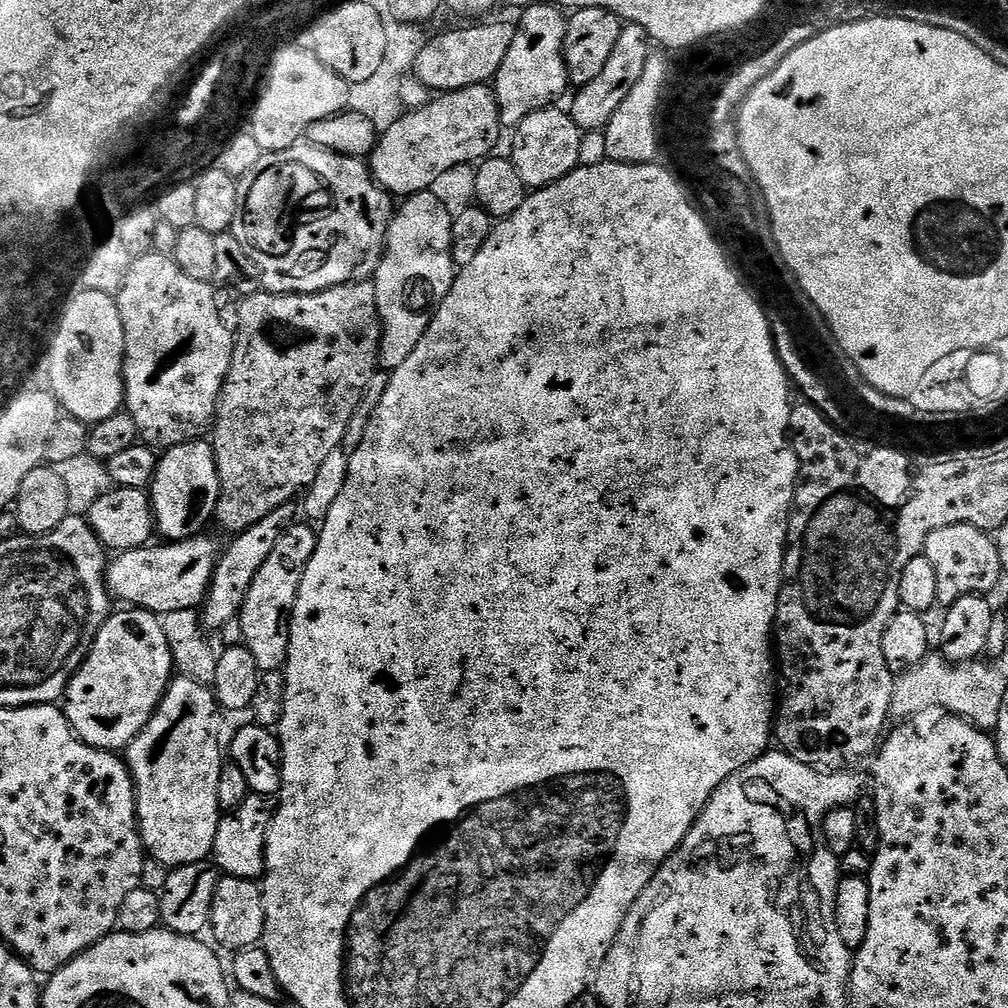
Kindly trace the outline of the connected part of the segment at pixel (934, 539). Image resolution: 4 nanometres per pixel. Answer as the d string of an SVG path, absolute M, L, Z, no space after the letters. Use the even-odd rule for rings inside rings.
M973 524L942 526L942 530L934 530L934 534L926 538L922 555L930 558L930 566L934 566L934 574L938 574L938 601L944 606L963 596L988 594L1005 571L995 539Z

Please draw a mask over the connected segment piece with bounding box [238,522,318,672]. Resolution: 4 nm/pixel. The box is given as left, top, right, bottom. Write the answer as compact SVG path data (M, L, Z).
M293 524L282 538L278 538L278 546L266 562L262 562L262 570L254 574L254 582L250 586L244 606L240 609L238 625L244 631L246 647L252 651L264 672L283 669L288 662L288 647L292 645L292 618L296 610L298 590L302 586L302 578L306 574L306 566L310 558L314 558L317 529L308 524Z

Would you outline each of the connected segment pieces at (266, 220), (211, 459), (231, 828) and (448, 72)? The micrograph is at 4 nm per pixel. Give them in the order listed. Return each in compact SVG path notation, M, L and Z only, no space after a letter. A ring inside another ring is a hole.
M307 142L296 144L286 150L265 152L256 166L242 177L243 191L240 194L240 215L234 225L237 238L248 248L255 260L260 283L265 292L321 292L342 284L353 284L355 280L372 280L380 259L384 256L384 245L388 243L388 227L392 225L394 200L381 184L376 183L372 169L363 159L343 156Z
M189 439L186 444L175 444L173 448L167 449L159 457L159 465L150 485L152 508L156 514L156 525L159 535L165 541L175 542L177 540L190 540L193 536L203 533L204 528L216 515L216 503L220 500L222 491L220 486L220 470L216 465L216 449L212 447L207 439Z
M252 792L221 819L212 847L214 863L221 873L247 880L256 880L265 875L268 867L268 832L272 829L277 807L275 795Z
M472 22L469 28L452 28L441 36L433 35L422 54L418 55L414 69L417 76L428 88L433 88L433 93L457 92L463 88L469 88L475 84L488 84L495 81L498 70L506 58L506 50L510 50L510 42L514 42L515 27L508 24L480 24L484 22Z

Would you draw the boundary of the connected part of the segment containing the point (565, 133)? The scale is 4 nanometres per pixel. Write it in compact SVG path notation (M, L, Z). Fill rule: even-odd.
M560 106L540 108L517 124L514 129L516 141L512 144L510 159L529 190L544 188L548 184L566 178L574 169L581 167L580 151L584 133L572 121L571 115Z

